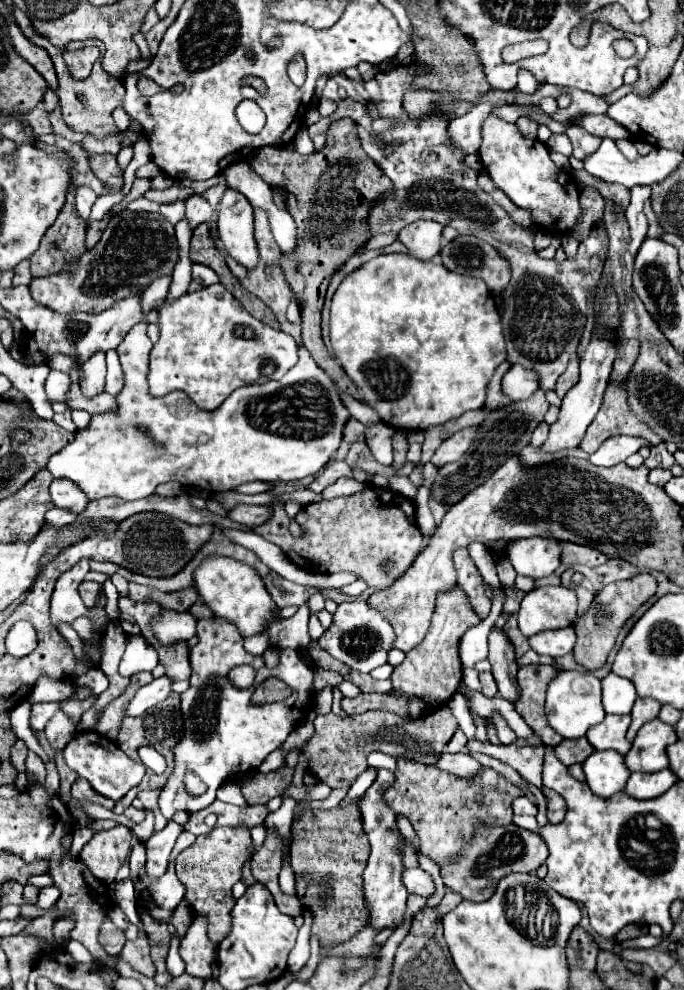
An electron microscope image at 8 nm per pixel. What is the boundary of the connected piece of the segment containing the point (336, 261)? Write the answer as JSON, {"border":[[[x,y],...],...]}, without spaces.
{"border":[[[341,118],[331,122],[327,130],[327,142],[319,152],[309,156],[301,156],[297,152],[285,148],[259,148],[251,166],[269,186],[285,186],[287,188],[287,210],[297,222],[299,246],[293,256],[283,256],[281,266],[289,280],[289,286],[303,308],[303,344],[315,358],[317,366],[331,376],[341,392],[359,398],[355,384],[349,380],[345,370],[329,356],[323,340],[321,340],[321,308],[325,290],[331,274],[361,248],[367,240],[365,216],[369,204],[389,192],[391,182],[381,172],[381,168],[363,152],[355,122],[349,118]]]}

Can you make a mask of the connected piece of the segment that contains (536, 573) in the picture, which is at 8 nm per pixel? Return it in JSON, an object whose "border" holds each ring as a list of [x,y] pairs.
{"border":[[[551,536],[521,538],[507,548],[507,558],[511,560],[515,572],[533,580],[553,574],[559,568],[559,556],[559,540]]]}

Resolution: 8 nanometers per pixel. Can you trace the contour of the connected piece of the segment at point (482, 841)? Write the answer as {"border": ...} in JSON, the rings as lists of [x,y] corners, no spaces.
{"border":[[[515,824],[499,828],[487,826],[477,828],[473,842],[461,850],[459,858],[453,864],[441,868],[441,876],[445,886],[459,892],[465,900],[483,902],[495,892],[495,886],[503,876],[511,872],[535,872],[545,860],[547,860],[547,844],[539,834],[519,828]]]}

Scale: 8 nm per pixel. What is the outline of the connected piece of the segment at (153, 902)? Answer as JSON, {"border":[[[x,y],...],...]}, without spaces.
{"border":[[[183,830],[177,838],[169,858],[169,868],[163,878],[147,878],[145,876],[145,846],[143,842],[137,842],[131,850],[131,878],[135,882],[135,894],[137,894],[137,906],[139,910],[149,912],[157,920],[167,920],[175,906],[185,896],[185,888],[179,882],[175,874],[175,858],[181,850],[189,848],[195,842],[195,836],[187,830]]]}

